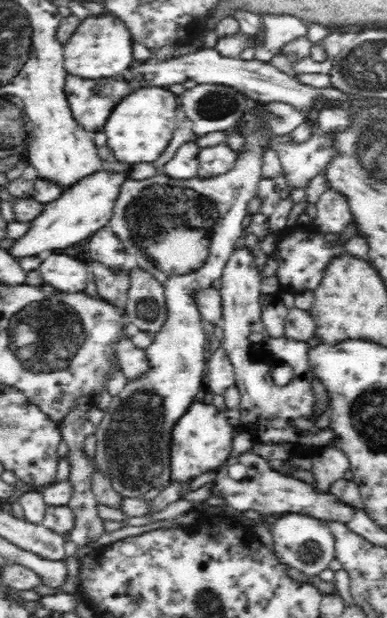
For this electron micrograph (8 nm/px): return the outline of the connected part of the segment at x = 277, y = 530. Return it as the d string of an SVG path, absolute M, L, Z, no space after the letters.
M288 513L282 514L271 526L278 562L294 567L310 577L319 575L324 569L329 569L330 561L335 558L334 536L320 520L298 513Z

